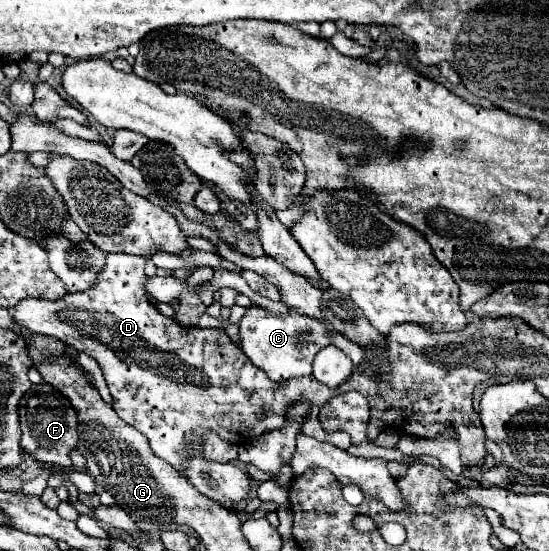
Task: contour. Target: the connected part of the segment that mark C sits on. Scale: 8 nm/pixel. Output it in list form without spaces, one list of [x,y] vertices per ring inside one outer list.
[[[249,307],[245,317],[239,321],[239,329],[241,329],[241,349],[253,361],[253,365],[257,365],[267,373],[271,381],[309,377],[315,355],[329,343],[339,347],[343,353],[347,353],[347,357],[351,357],[353,365],[361,373],[365,373],[365,369],[371,369],[363,349],[357,347],[353,341],[341,337],[339,333],[327,335],[321,323],[309,323],[307,317],[301,317],[299,313],[293,313],[293,311],[283,317],[283,315],[273,315],[261,307]]]

